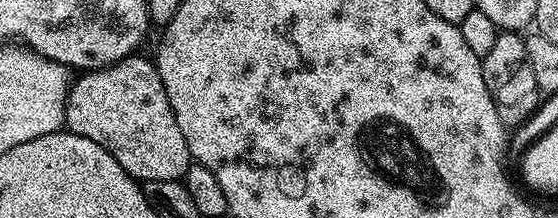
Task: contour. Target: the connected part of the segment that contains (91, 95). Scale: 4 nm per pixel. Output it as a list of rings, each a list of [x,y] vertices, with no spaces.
[[[131,55],[125,57],[122,61],[117,61],[115,65],[110,65],[106,69],[92,69],[81,74],[82,77],[73,82],[70,91],[66,95],[66,123],[65,128],[71,133],[80,135],[84,139],[92,139],[92,143],[96,143],[100,147],[104,147],[104,151],[108,151],[108,155],[112,155],[116,159],[116,163],[120,163],[120,167],[124,167],[124,171],[128,171],[128,175],[133,177],[135,181],[141,183],[143,181],[151,181],[152,179],[172,179],[173,181],[182,181],[185,178],[188,167],[192,163],[190,152],[188,151],[188,143],[184,143],[184,135],[180,131],[180,126],[176,123],[176,115],[172,115],[172,107],[168,103],[168,95],[164,91],[164,83],[158,74],[158,66],[153,60],[150,61],[143,55]]]

